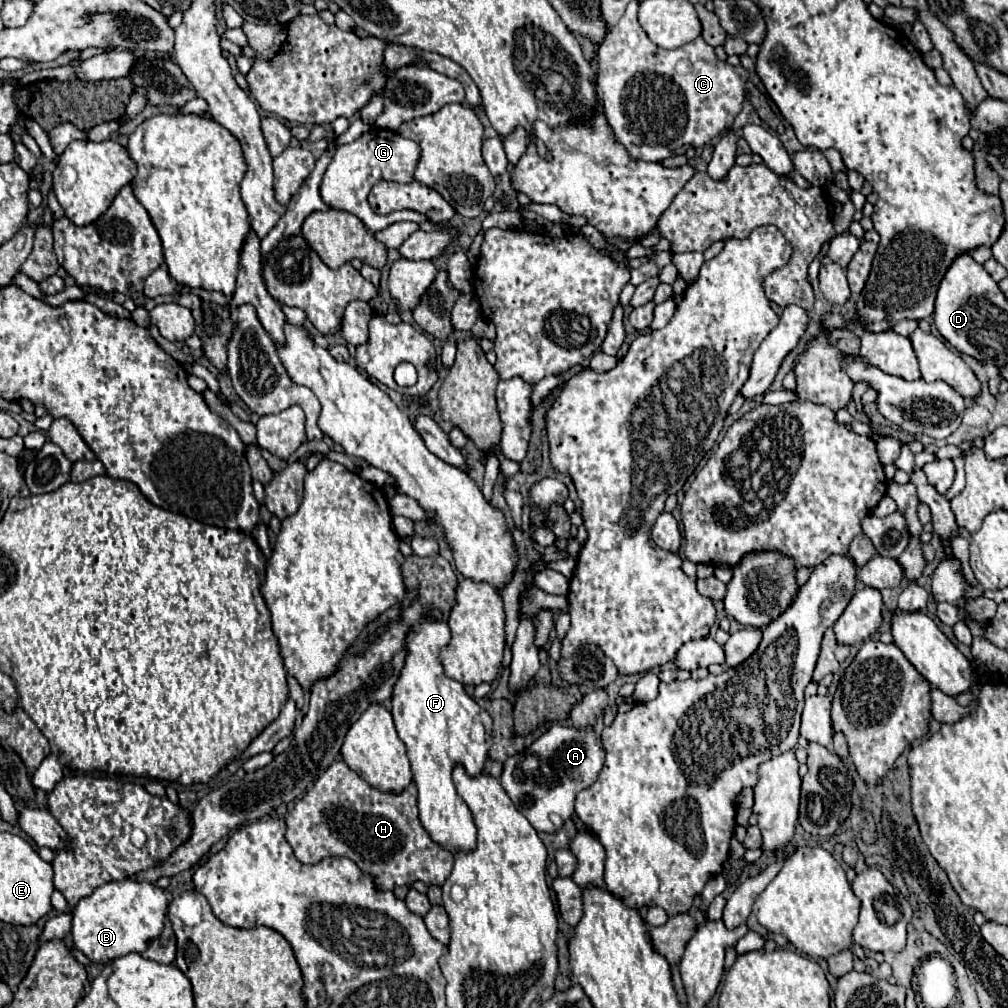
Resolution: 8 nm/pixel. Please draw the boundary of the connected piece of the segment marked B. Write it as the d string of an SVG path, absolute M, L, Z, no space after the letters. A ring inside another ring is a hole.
M123 878L99 886L93 894L81 898L73 910L73 944L93 962L111 962L131 952L143 952L149 946L149 940L155 940L161 934L167 920L167 906L167 890L145 880Z

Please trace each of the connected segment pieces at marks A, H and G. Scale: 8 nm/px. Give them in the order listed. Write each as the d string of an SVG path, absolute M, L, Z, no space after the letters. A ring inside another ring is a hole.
M551 724L525 752L519 752L505 760L505 768L501 774L501 784L517 810L531 822L537 832L555 832L563 824L553 824L553 814L563 822L573 816L575 796L593 786L605 760L605 750L595 734L593 726L575 728L565 724ZM527 758L537 760L537 770L525 770Z
M333 762L315 782L313 790L309 790L295 808L285 818L287 832L285 838L291 844L297 860L303 864L317 864L327 856L349 858L353 860L365 874L373 876L377 890L393 890L395 886L413 886L417 880L427 886L443 886L453 868L453 854L431 840L425 832L419 810L417 810L417 788L409 784L401 794L383 794L371 788L363 778L359 778L345 762Z
M371 128L369 132L365 132L361 138L357 138L351 144L343 144L337 148L325 176L321 182L321 198L327 206L337 208L337 210L345 210L355 214L369 232L379 232L395 222L425 222L427 218L419 212L413 210L401 210L401 212L391 212L387 216L377 216L371 212L369 202L367 202L367 194L371 192L371 188L381 182L381 180L393 180L393 182L413 182L415 176L415 168L417 168L417 160L421 158L421 148L413 142L403 138L397 132L391 130L379 130L379 128Z

